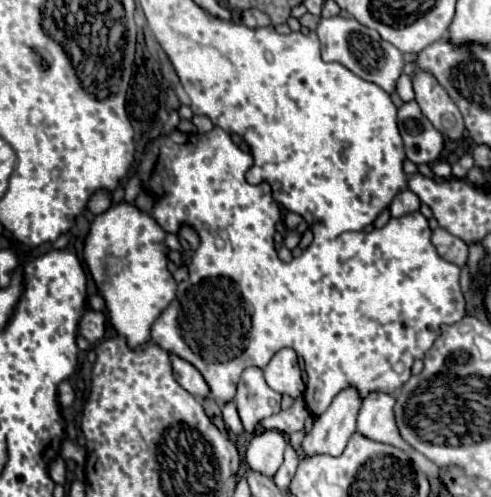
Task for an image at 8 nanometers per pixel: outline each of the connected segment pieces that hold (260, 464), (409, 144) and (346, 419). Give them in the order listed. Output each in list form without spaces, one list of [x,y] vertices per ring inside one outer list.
[[[265,430],[253,436],[253,440],[247,446],[245,460],[253,472],[261,472],[263,476],[273,478],[277,468],[283,464],[285,446],[287,440],[281,432]]]
[[[415,100],[403,104],[397,118],[407,160],[415,164],[435,162],[443,150],[443,136],[433,128],[433,124],[421,112],[419,104]]]
[[[345,388],[341,390],[331,406],[315,418],[315,424],[311,432],[305,436],[301,450],[297,452],[301,458],[309,454],[331,454],[339,456],[351,438],[351,434],[357,430],[357,412],[361,408],[361,396],[357,388]]]

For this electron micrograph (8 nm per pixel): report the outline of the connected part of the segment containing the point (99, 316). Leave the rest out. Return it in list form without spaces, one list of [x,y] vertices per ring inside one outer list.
[[[85,310],[85,316],[81,318],[81,324],[79,324],[79,334],[89,344],[97,344],[103,338],[103,332],[105,332],[105,316],[103,316],[103,312]]]

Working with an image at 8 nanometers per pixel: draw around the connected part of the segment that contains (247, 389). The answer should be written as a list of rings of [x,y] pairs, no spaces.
[[[247,368],[243,372],[237,384],[235,406],[245,432],[255,434],[255,428],[263,418],[269,418],[271,414],[277,414],[281,410],[279,402],[281,402],[281,394],[277,394],[267,386],[263,378],[263,370]]]

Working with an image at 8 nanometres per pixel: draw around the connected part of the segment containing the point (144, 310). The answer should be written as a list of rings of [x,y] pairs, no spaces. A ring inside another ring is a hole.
[[[121,200],[93,218],[85,238],[83,260],[97,292],[105,300],[109,322],[133,350],[151,340],[153,322],[173,302],[177,292],[177,282],[167,268],[165,236],[165,230],[151,214],[141,212],[133,202]]]

